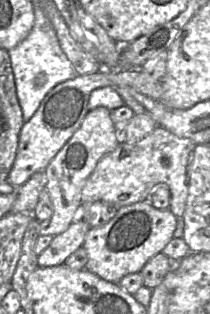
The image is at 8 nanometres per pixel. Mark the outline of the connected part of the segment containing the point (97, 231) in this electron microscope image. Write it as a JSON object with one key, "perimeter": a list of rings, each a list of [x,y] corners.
{"perimeter":[[[148,200],[120,207],[109,222],[87,232],[82,245],[87,253],[85,269],[118,283],[125,275],[140,272],[148,260],[161,253],[173,238],[176,224],[177,217],[171,210],[157,209]]]}

